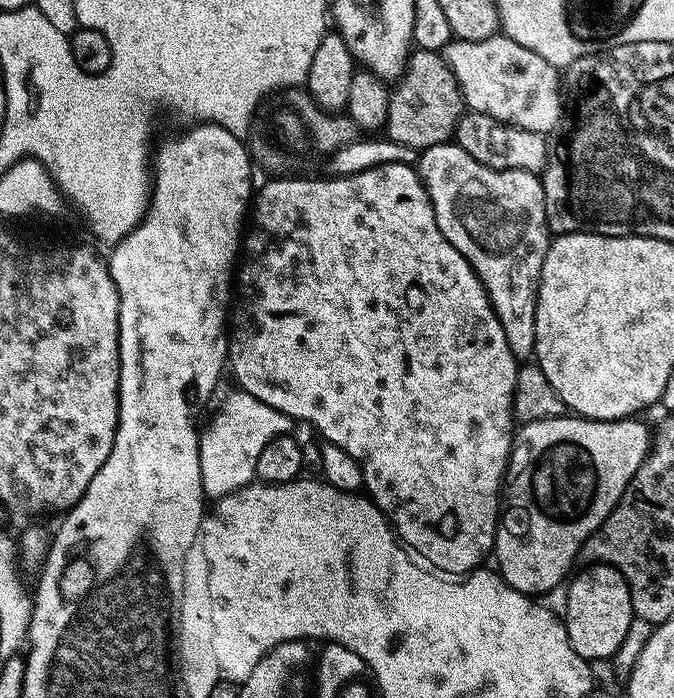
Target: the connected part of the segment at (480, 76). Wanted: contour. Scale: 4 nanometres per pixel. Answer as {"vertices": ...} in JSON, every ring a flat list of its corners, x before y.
{"vertices":[[497,34,470,42,453,38,442,55,464,95,464,103,473,112,490,114,522,130,551,133,562,115,562,80,558,69,546,58,538,58,534,50,518,46,506,35]]}

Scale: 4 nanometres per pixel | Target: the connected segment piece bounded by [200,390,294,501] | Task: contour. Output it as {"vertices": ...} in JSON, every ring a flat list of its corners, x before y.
{"vertices":[[233,390,213,414,208,429,200,432,200,465,205,497,213,501,221,500,231,492,253,483,262,450,266,450,274,438,289,435,292,427,292,417,282,414,282,410,274,410,274,406,258,402,254,394]]}

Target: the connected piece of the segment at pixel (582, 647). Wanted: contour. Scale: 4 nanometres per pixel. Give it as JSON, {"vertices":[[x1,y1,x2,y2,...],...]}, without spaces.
{"vertices":[[597,562,581,569,581,572,577,571,566,584,568,597,564,600,562,619,566,626,568,641,570,646,574,646,574,650,578,650,583,660,608,662,622,646,634,617,630,586,624,575,609,564]]}

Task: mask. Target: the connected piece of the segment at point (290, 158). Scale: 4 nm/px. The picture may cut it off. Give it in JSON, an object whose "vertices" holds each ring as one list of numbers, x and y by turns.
{"vertices":[[303,87,285,88,260,105,256,117,252,119,251,129,246,137,246,147,255,163,260,164,268,174,300,174,308,164,308,156,331,158,339,148,357,139,358,129,353,120,344,114,329,114,314,102,314,98]]}

